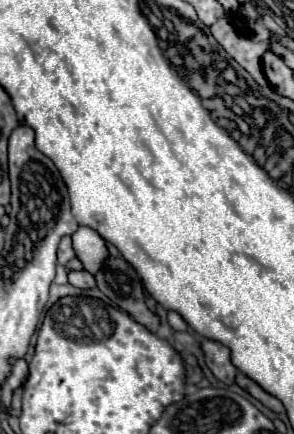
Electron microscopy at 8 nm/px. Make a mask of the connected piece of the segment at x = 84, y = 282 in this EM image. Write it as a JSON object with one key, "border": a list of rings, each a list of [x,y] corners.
{"border":[[[70,271],[68,281],[70,281],[70,285],[74,285],[78,289],[94,289],[96,287],[96,279],[88,271]]]}

